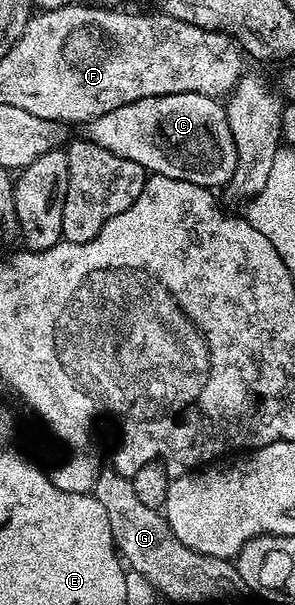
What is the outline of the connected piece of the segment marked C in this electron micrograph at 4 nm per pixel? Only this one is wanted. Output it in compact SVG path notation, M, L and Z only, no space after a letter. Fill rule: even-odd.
M205 94L146 96L83 123L82 130L87 141L106 148L106 152L114 152L114 156L142 164L149 175L161 174L209 188L227 187L234 176L236 149L234 136L230 136L227 109Z

